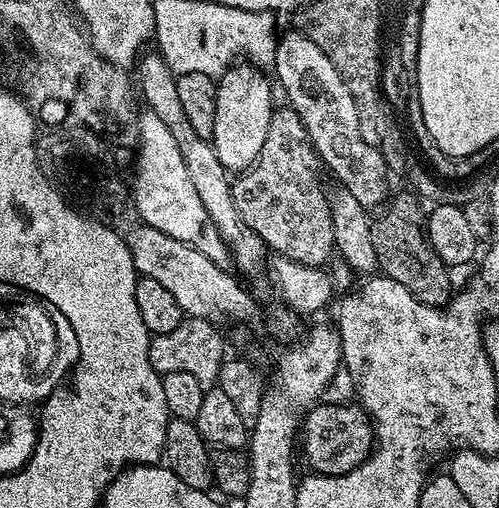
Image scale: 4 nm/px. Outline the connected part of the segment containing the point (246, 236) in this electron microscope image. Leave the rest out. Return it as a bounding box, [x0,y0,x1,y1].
[139,53,267,275]

